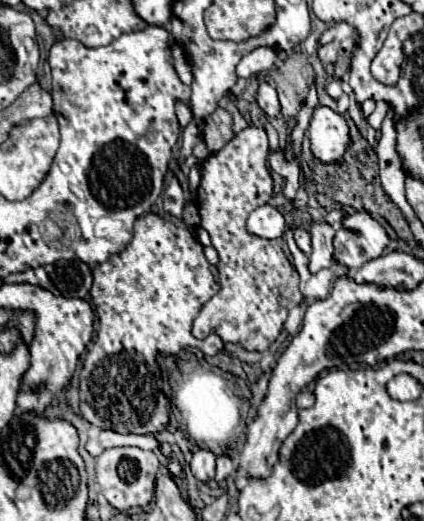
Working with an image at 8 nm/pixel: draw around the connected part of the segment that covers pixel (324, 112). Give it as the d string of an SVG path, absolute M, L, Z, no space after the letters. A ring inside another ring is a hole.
M328 106L314 108L308 136L310 152L322 164L340 164L352 142L346 118Z

